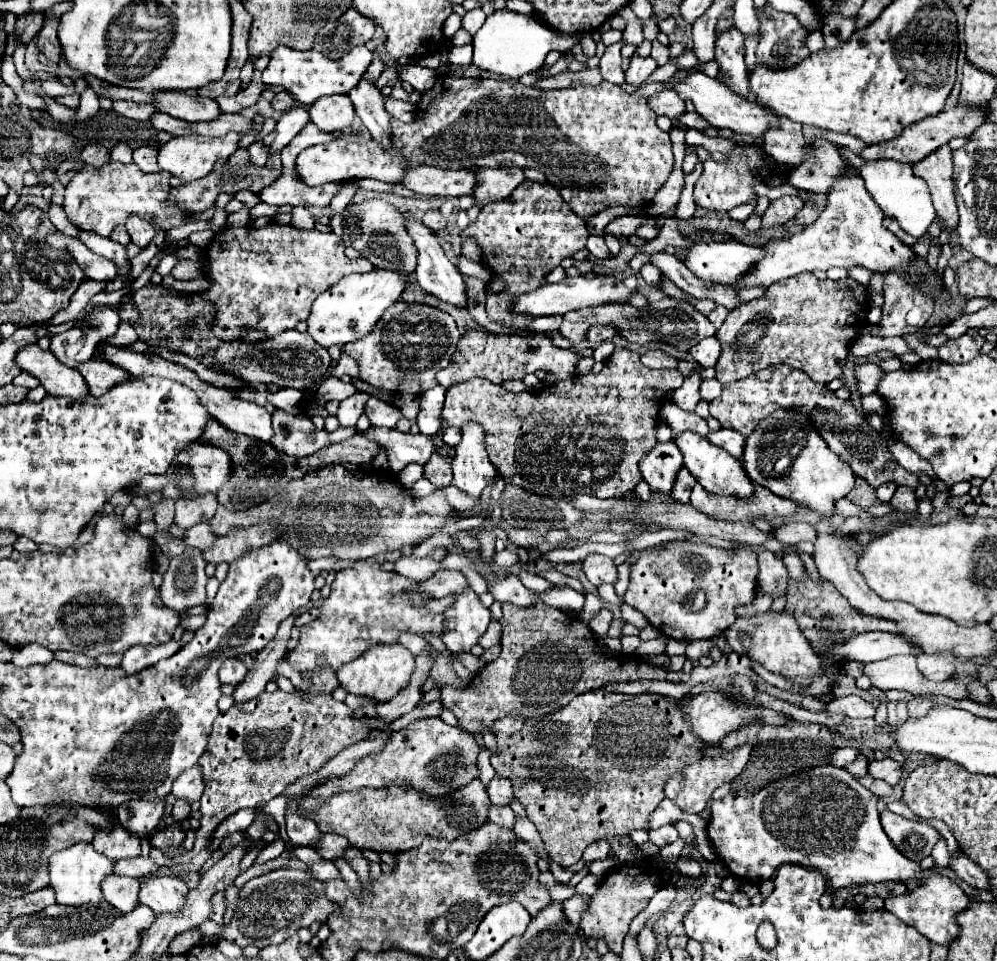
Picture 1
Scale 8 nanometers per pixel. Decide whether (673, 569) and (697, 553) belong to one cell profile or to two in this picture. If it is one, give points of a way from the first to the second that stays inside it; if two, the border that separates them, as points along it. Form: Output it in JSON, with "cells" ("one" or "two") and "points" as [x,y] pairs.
{"cells":"one","points":[[690,567]]}

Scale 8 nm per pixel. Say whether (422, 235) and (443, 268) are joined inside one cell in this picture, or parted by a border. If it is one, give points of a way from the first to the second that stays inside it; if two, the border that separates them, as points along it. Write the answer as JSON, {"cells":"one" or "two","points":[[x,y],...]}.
{"cells":"one","points":[[432,252]]}

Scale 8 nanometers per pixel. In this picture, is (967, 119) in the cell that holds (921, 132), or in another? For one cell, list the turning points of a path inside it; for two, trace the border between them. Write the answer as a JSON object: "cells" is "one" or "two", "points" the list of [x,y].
{"cells":"one","points":[[964,128]]}

